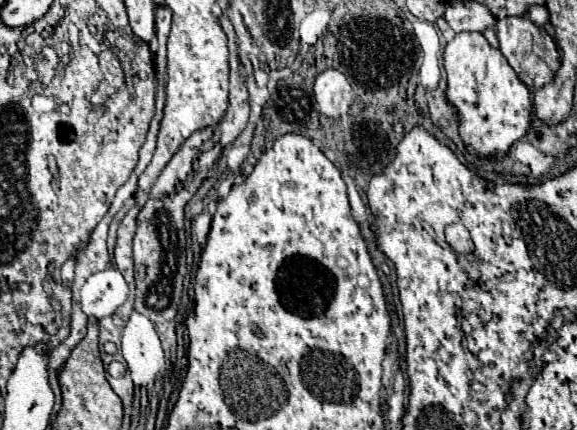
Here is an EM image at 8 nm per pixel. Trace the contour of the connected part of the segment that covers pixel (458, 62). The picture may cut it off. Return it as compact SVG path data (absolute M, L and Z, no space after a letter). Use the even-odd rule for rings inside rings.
M465 32L447 42L443 52L447 70L447 102L457 108L461 120L459 134L469 152L485 156L503 156L513 142L525 136L531 124L529 90L509 66L501 50L495 50L483 34Z

